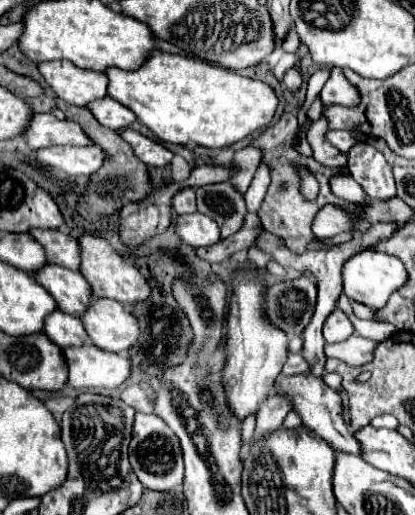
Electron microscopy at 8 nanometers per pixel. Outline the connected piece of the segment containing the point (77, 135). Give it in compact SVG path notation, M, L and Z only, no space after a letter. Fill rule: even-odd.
M35 114L23 134L31 150L41 150L57 144L91 146L93 140L73 120L57 120L53 114Z

